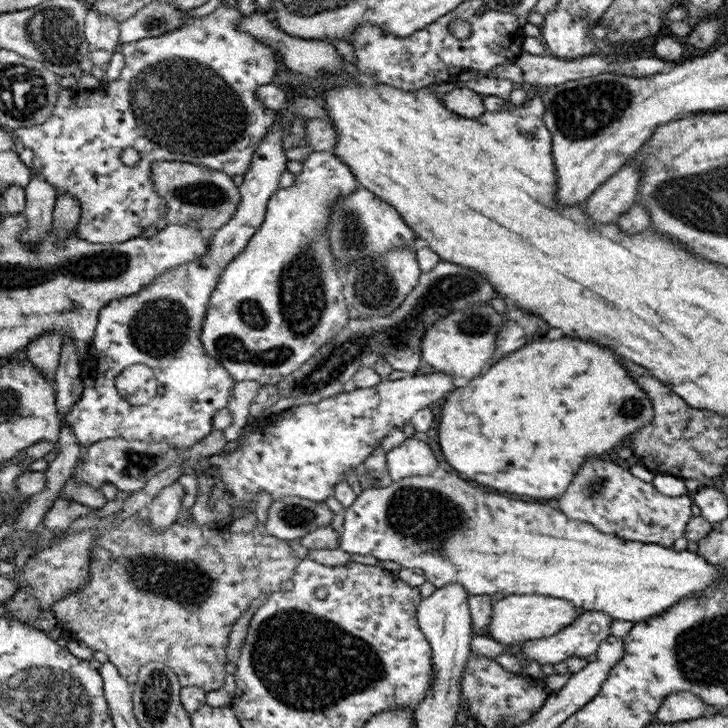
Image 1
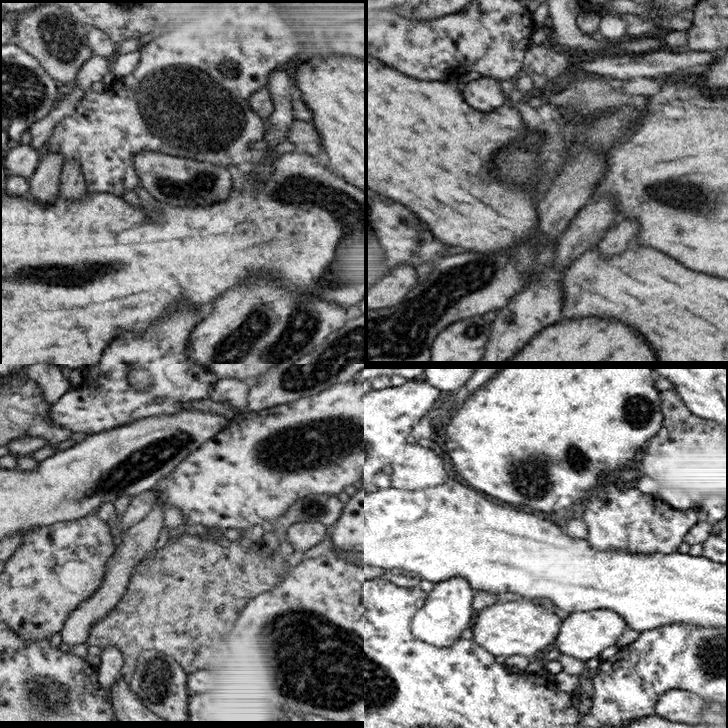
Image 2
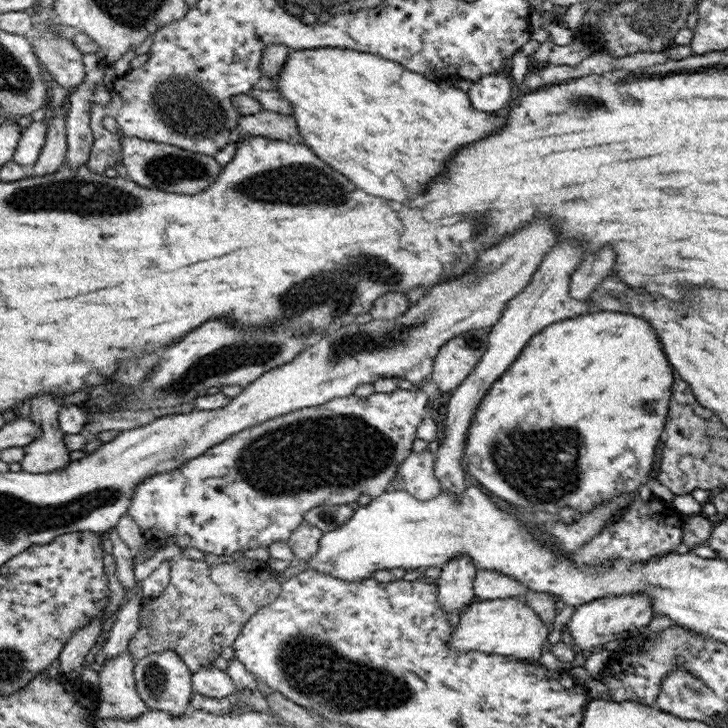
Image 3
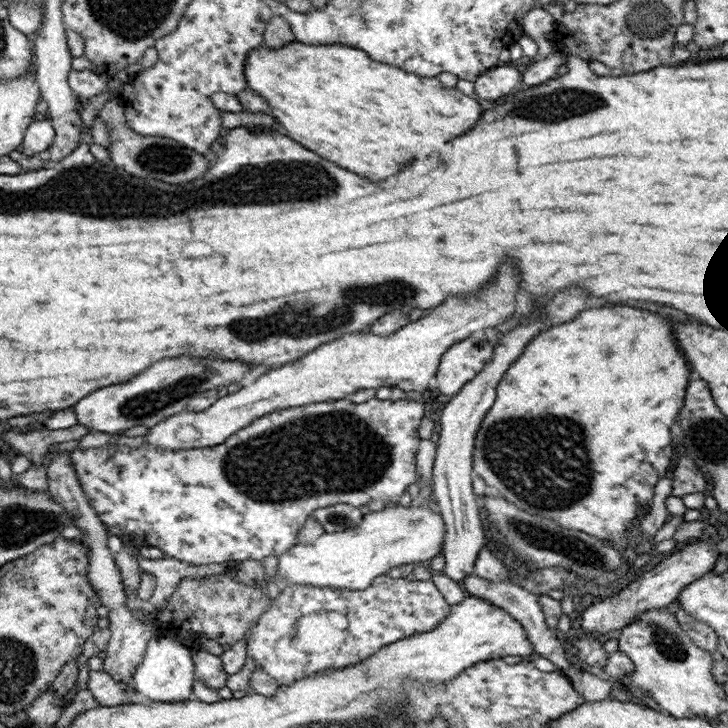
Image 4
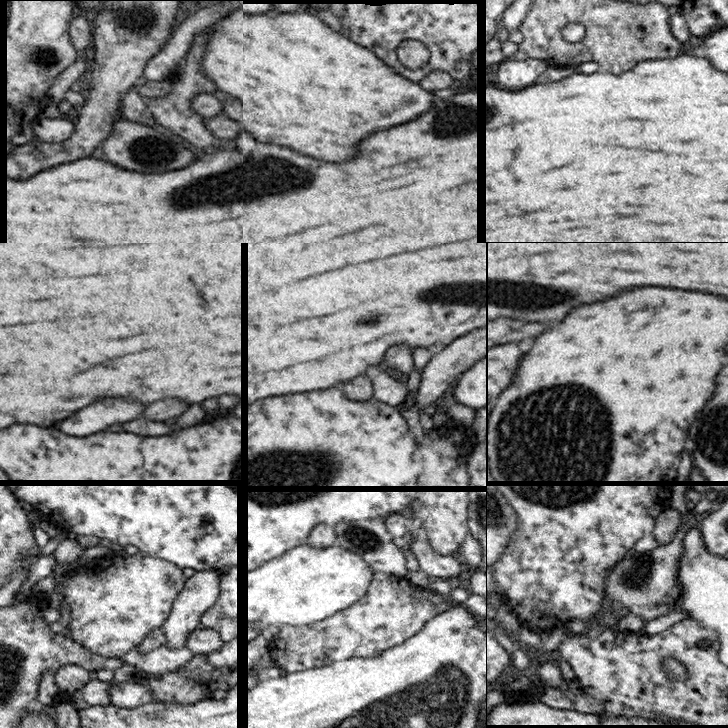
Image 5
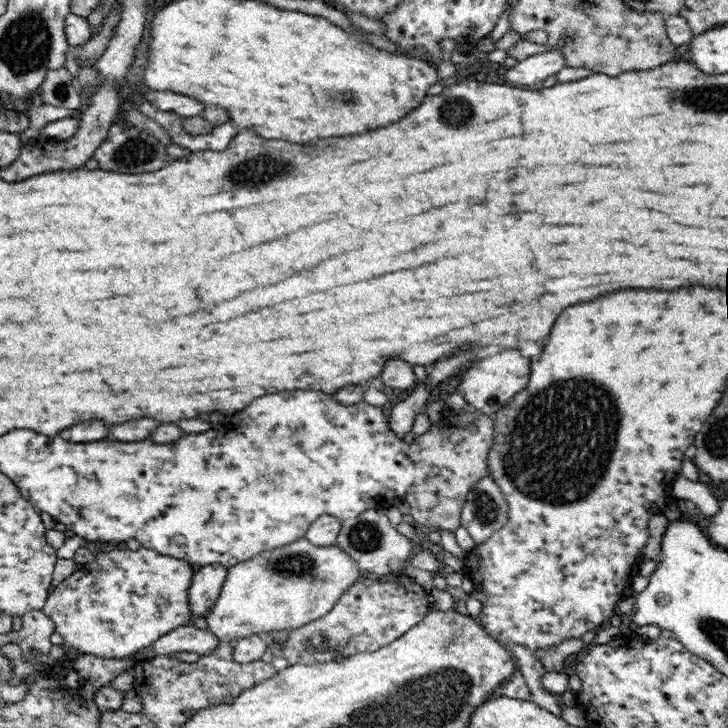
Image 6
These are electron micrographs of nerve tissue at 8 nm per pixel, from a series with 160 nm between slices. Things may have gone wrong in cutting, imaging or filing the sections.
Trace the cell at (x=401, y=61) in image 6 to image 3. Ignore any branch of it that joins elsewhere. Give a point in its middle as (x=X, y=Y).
(x=392, y=130)

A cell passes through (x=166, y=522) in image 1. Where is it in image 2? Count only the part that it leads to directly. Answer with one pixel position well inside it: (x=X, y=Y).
(x=137, y=541)

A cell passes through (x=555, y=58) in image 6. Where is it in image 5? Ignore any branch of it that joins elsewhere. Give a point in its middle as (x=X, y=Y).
(x=515, y=75)

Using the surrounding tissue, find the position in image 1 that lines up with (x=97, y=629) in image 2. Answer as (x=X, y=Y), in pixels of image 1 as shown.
(x=97, y=637)

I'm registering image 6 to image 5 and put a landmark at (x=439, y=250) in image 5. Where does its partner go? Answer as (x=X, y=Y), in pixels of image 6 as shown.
(x=434, y=250)

